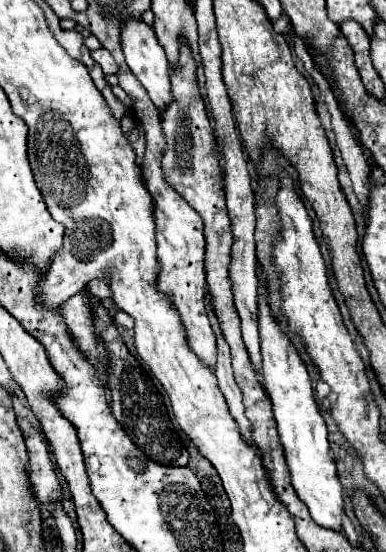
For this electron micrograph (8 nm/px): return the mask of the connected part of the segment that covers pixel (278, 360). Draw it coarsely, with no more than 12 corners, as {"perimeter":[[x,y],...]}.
{"perimeter":[[258,288],[264,388],[292,486],[342,530],[344,500],[308,370]]}

